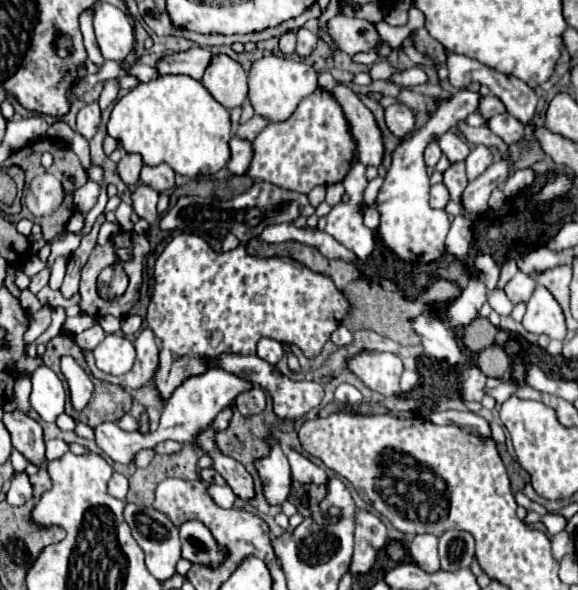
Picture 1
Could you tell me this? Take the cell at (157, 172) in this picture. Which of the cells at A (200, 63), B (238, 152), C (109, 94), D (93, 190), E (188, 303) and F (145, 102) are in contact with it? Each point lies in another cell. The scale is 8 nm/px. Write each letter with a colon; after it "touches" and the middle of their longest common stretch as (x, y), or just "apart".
A: apart
B: apart
C: apart
D: apart
E: apart
F: touches (161, 163)

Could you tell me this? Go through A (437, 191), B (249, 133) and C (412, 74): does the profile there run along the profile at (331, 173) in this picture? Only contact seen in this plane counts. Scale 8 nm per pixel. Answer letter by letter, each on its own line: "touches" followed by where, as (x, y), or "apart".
A: apart
B: touches (260, 132)
C: apart

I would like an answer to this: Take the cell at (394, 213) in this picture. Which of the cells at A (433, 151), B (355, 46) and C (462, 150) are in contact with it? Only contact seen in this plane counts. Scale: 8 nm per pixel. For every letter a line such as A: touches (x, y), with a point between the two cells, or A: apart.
A: touches (424, 150)
B: apart
C: touches (443, 133)

